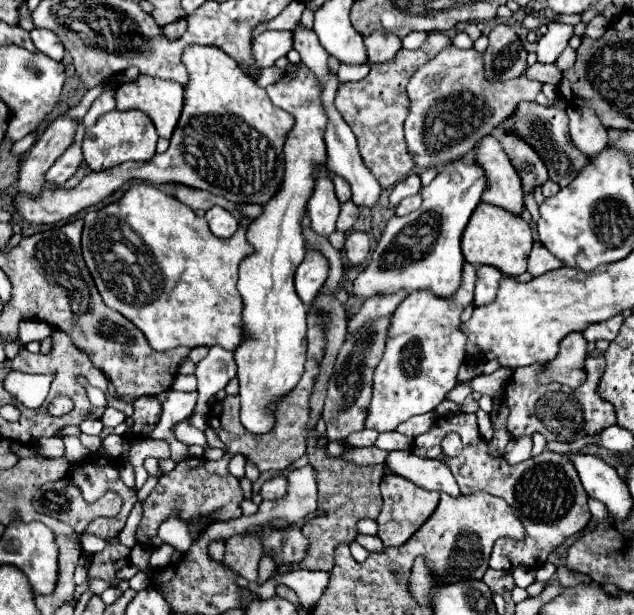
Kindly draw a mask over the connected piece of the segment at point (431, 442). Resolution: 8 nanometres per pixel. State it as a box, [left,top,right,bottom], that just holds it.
[412,415,590,571]

